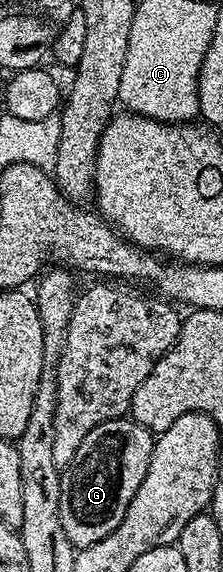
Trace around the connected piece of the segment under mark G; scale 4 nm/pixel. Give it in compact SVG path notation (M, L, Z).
M129 416L109 418L99 428L87 432L83 444L79 444L79 452L75 452L73 465L61 475L59 492L59 520L67 540L75 548L95 544L119 528L131 496L139 492L139 484L147 476L154 441L154 431Z

